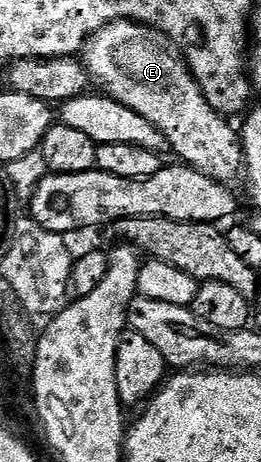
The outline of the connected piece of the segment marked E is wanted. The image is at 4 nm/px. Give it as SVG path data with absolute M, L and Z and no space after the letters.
M130 20L114 22L88 38L81 51L81 61L87 67L88 74L97 83L102 93L113 97L125 108L133 108L153 128L160 130L165 136L171 152L175 152L180 163L200 170L205 176L224 184L234 183L234 178L244 173L243 143L238 129L230 126L228 119L205 100L203 89L199 87L199 81L191 75L185 59L180 56L174 45L165 40L165 35L152 26L142 26L139 22Z

